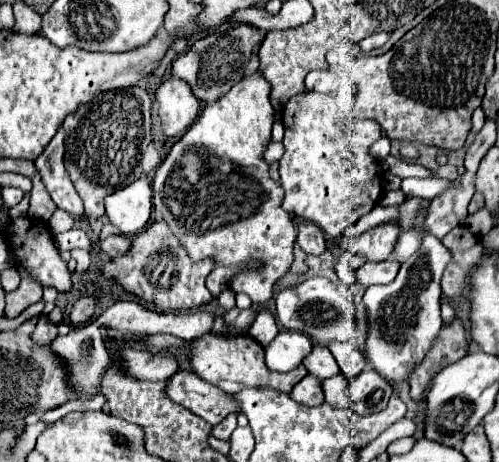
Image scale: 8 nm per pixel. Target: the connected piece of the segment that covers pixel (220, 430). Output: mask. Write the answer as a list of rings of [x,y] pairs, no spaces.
[[[229,414],[229,418],[225,422],[221,422],[221,424],[217,424],[213,428],[213,436],[215,438],[221,438],[221,440],[229,440],[231,432],[235,430],[235,426],[237,426],[237,416],[235,414]]]

